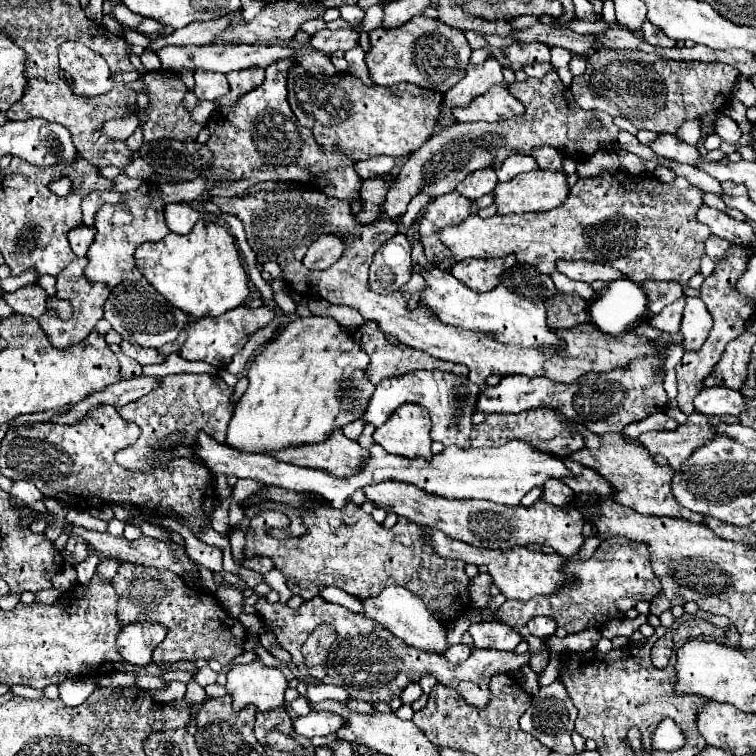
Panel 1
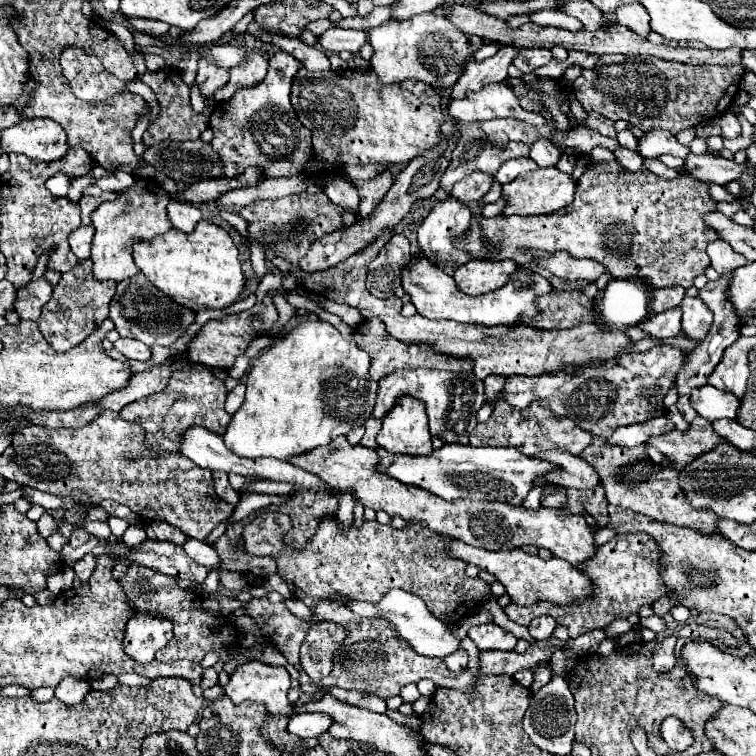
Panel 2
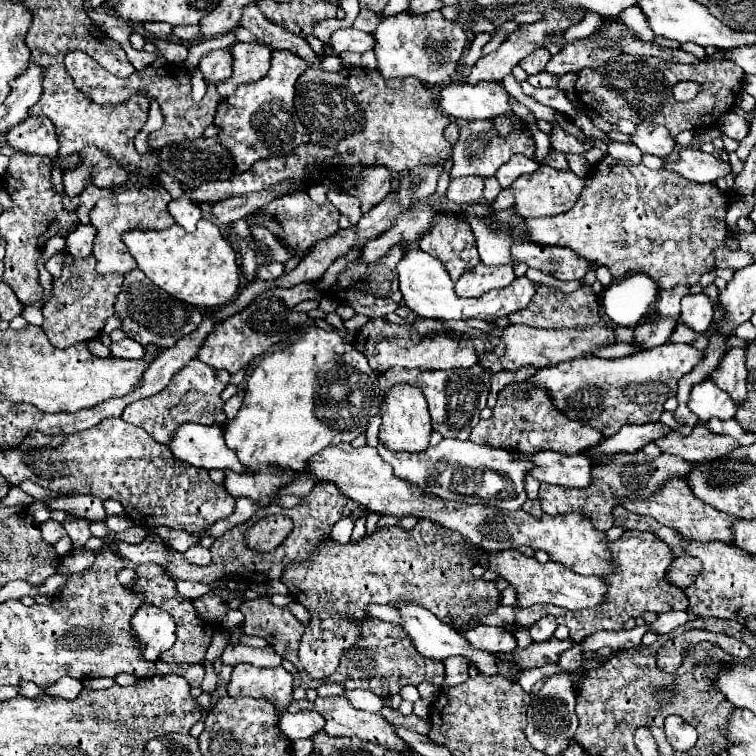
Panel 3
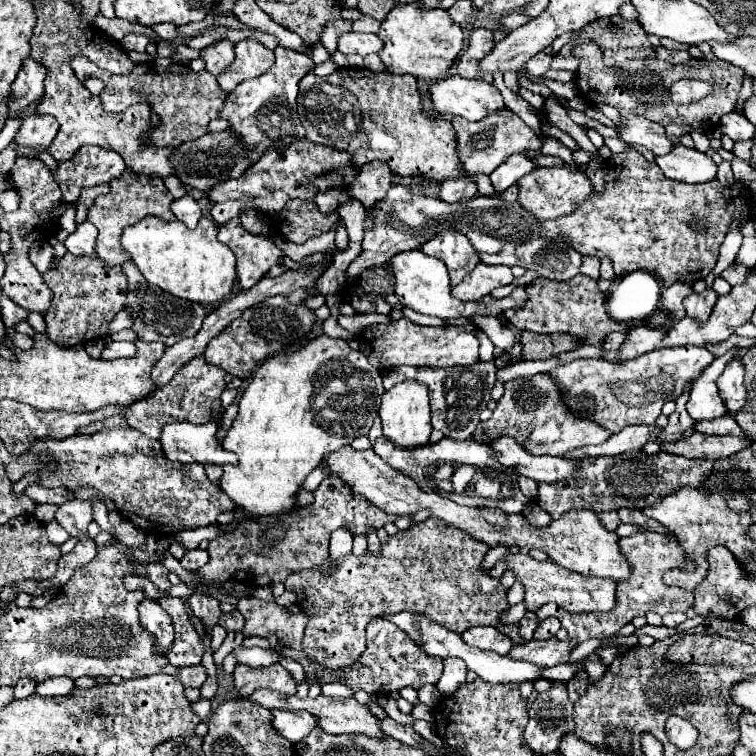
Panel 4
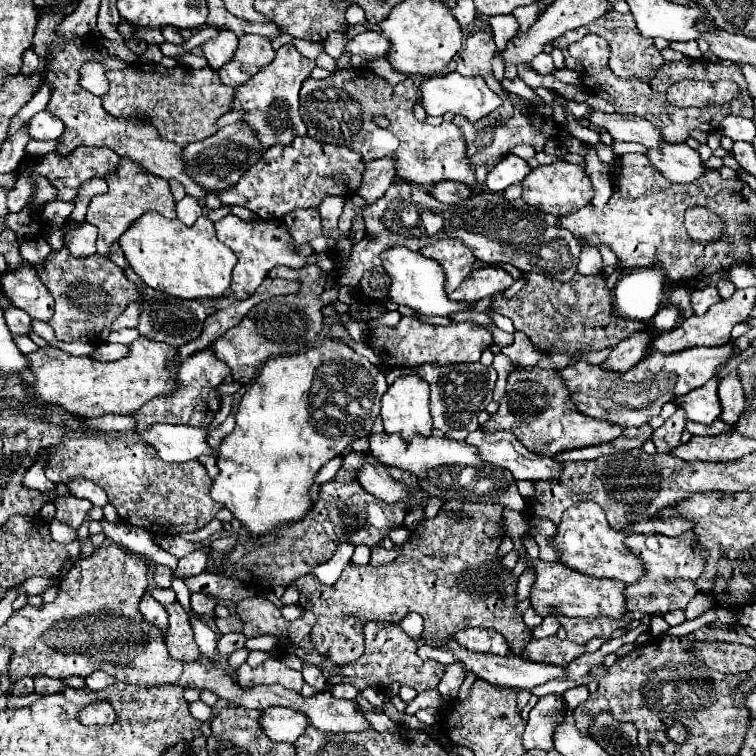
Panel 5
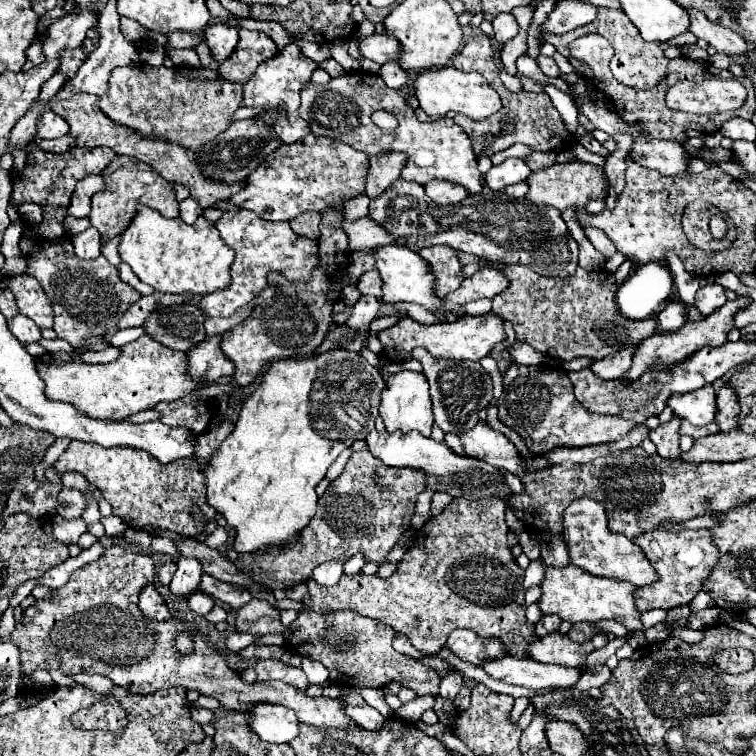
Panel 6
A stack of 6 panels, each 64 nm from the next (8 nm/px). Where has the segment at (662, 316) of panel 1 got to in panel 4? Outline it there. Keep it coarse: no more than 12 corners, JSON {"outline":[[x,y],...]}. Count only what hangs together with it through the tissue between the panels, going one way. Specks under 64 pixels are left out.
{"outline":[[634,326],[618,360],[660,348],[666,326]]}

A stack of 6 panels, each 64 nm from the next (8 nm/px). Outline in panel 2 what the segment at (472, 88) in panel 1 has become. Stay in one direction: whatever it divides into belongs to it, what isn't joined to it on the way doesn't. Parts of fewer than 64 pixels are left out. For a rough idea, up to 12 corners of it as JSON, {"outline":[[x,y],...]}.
{"outline":[[502,46],[484,62],[470,60],[450,98],[462,100],[504,82],[518,48]]}

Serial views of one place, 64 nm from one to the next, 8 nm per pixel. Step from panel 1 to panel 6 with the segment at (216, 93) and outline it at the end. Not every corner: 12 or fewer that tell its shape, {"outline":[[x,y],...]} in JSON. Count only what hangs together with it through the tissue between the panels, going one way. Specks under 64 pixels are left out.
{"outline":[[228,24],[204,30],[216,62],[224,62],[238,44],[238,30]]}

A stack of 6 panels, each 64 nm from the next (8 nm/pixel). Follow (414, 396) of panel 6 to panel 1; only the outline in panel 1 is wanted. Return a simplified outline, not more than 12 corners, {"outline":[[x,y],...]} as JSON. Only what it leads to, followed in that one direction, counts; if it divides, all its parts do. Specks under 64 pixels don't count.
{"outline":[[400,406],[374,432],[390,454],[432,460],[428,416]]}

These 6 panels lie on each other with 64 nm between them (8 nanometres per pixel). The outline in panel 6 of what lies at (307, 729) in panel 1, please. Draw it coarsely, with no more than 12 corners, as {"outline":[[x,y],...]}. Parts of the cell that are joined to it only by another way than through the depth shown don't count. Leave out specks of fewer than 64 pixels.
{"outline":[[256,704],[250,726],[266,742],[298,736],[300,722],[290,708]]}

